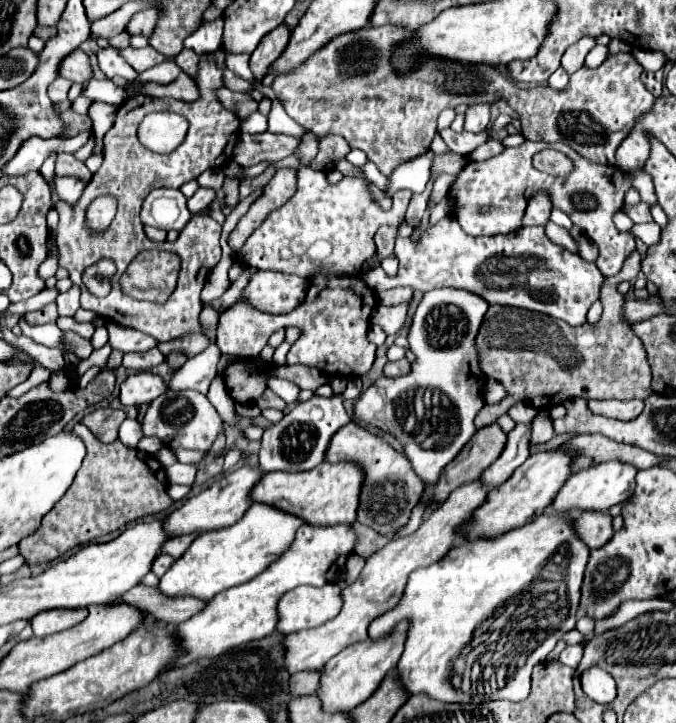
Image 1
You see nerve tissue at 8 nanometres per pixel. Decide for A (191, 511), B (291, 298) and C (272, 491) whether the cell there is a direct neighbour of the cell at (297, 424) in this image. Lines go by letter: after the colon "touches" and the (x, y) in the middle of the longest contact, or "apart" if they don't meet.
A: touches (260, 467)
B: apart
C: touches (295, 471)

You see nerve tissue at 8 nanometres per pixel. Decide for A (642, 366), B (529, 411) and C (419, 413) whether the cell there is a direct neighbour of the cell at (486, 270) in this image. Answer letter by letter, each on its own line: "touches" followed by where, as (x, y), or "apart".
A: touches (540, 313)
B: apart
C: touches (462, 291)

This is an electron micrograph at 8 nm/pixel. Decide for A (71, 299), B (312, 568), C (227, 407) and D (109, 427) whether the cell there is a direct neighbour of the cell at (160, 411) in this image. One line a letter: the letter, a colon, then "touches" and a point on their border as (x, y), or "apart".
A: apart
B: apart
C: touches (214, 407)
D: apart

